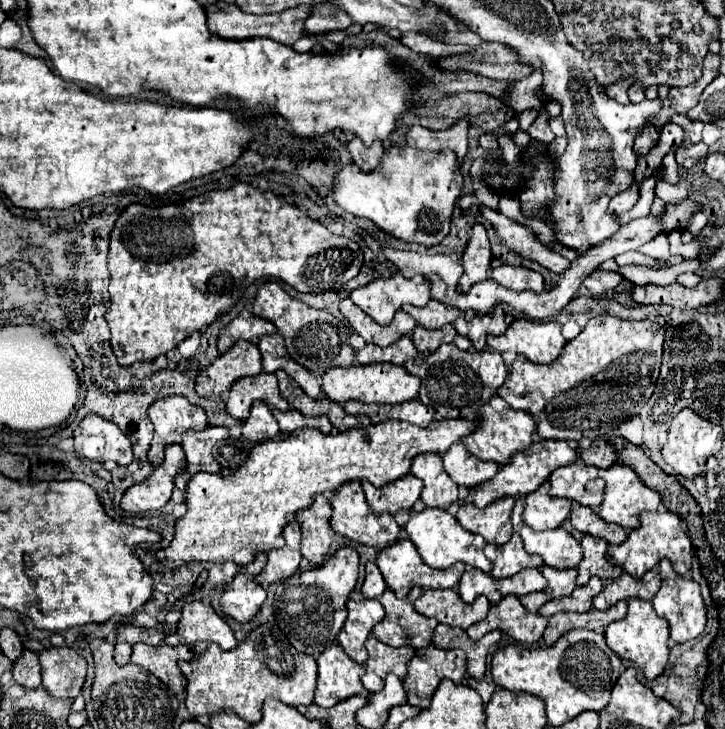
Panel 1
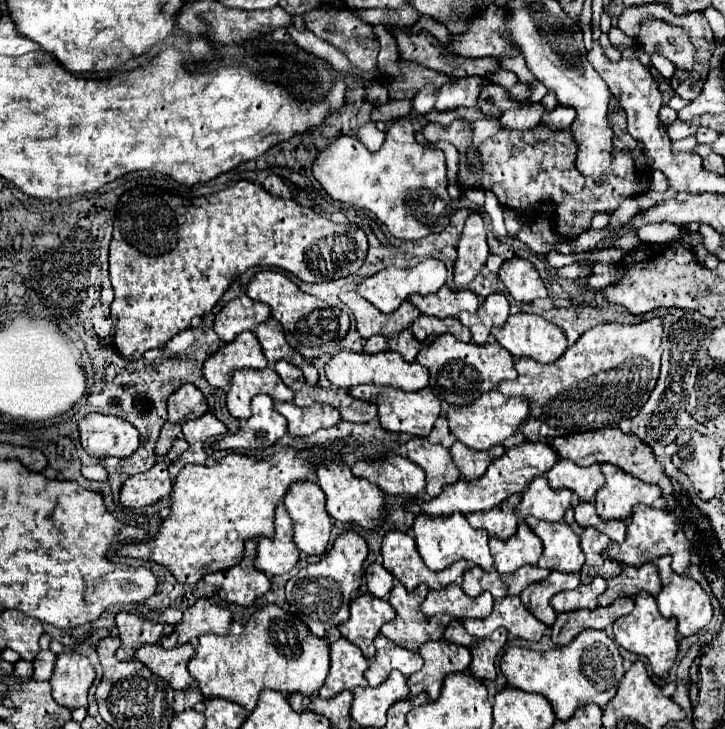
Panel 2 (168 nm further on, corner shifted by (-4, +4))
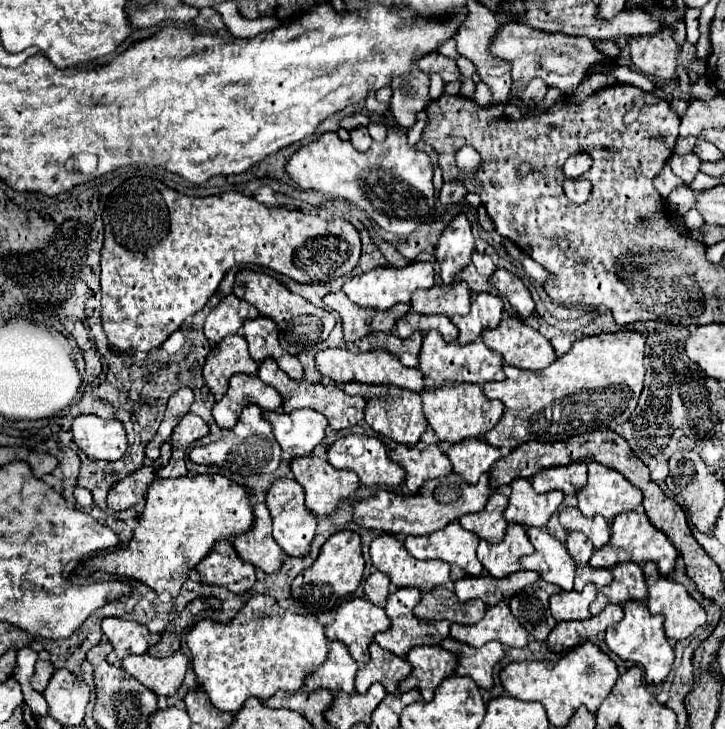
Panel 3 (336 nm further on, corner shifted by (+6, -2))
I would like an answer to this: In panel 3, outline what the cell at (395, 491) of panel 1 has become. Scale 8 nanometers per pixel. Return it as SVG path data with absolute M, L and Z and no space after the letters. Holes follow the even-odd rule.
M347 434L337 438L329 448L327 448L327 460L335 466L335 468L347 468L353 470L361 484L365 486L377 486L377 488L393 488L399 486L405 480L405 472L401 466L395 466L389 456L387 456L387 448L383 444L381 438L375 436L367 436L367 434Z

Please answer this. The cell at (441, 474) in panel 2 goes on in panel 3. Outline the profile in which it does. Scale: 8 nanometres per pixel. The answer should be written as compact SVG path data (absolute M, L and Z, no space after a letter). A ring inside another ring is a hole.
M417 442L415 446L397 446L389 452L389 458L405 470L405 484L411 494L419 492L425 480L441 478L451 472L451 462L437 444Z

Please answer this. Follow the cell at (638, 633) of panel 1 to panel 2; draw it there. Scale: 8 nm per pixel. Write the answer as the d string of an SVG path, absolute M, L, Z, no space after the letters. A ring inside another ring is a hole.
M639 592L635 596L635 610L631 614L615 620L613 634L615 634L615 642L619 646L623 646L625 650L629 650L633 654L647 658L655 676L669 672L669 668L675 662L675 656L677 656L677 638L675 638L677 636L677 620L663 618L657 610L655 598L647 592Z

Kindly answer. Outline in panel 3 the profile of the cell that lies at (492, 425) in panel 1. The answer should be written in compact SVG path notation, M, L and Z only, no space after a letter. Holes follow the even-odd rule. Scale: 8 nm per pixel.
M457 382L457 386L435 386L421 390L423 398L423 414L429 426L435 430L439 440L447 440L457 444L465 438L479 438L489 432L503 416L505 406L499 400L491 400L483 394L481 386L473 386L473 382Z

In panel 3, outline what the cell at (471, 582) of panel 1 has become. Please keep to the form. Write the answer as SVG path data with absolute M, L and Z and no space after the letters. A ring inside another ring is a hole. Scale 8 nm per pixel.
M519 570L507 578L493 578L493 576L465 576L455 582L455 594L461 602L467 600L483 600L487 606L495 606L501 600L511 598L527 584L539 580L537 572Z

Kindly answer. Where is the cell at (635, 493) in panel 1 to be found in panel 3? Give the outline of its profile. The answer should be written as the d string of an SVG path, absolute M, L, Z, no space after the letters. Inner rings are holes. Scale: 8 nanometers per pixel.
M591 460L589 480L581 490L577 490L577 500L577 508L583 516L591 518L601 514L607 520L613 520L621 512L635 510L641 504L643 494L617 470L605 468L603 464Z

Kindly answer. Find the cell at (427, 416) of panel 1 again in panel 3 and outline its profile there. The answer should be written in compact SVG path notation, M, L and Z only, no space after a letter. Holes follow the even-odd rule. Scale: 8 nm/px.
M351 382L357 388L357 394L361 394L367 404L365 404L365 422L371 430L375 430L375 434L391 438L399 444L405 446L415 446L421 438L421 434L427 428L427 420L423 416L421 410L421 396L411 392L411 390L403 390L397 386L365 386L361 382Z

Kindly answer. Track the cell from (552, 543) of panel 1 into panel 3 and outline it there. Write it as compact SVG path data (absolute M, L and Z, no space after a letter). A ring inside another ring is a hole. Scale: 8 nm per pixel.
M527 528L527 534L535 546L535 552L531 556L521 558L521 566L525 570L539 572L545 582L557 584L567 592L573 590L575 566L565 546L551 534L547 534L545 528Z

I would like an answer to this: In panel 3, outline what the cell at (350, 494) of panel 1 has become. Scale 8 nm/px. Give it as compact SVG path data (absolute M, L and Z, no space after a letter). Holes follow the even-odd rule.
M313 454L295 456L291 460L291 472L305 490L307 508L319 518L331 516L337 504L359 486L359 478L353 470L337 470L327 460Z

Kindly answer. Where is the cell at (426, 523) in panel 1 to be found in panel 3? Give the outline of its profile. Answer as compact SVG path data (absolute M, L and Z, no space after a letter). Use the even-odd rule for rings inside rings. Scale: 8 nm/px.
M459 522L447 524L443 530L433 532L429 536L407 536L405 548L417 560L443 560L449 564L457 564L471 576L479 576L483 566L477 560L477 544L479 536L461 528Z

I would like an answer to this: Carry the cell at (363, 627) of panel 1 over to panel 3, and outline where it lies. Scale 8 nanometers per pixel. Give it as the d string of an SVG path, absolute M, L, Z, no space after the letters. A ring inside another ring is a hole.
M353 598L339 604L333 622L325 626L325 634L329 640L343 642L351 656L359 664L365 664L369 662L369 644L373 642L373 636L389 630L389 626L391 620L381 606L363 598Z

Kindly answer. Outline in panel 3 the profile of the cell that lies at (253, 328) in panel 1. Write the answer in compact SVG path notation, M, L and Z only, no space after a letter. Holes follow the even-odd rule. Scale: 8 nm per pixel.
M229 294L209 312L205 320L205 336L217 344L227 334L235 334L245 320L257 318L257 316L259 316L259 310L253 304L239 300L235 294Z

